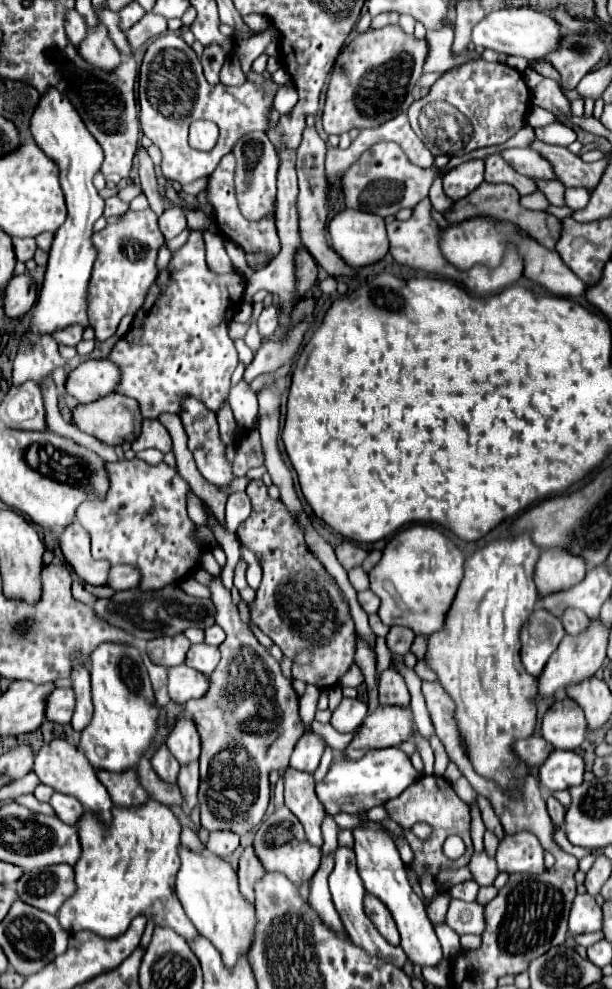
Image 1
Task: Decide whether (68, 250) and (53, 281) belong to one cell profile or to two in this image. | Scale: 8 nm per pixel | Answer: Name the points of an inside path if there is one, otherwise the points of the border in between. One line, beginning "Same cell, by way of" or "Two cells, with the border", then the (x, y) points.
Same cell, by way of (59, 269), (53, 279)

